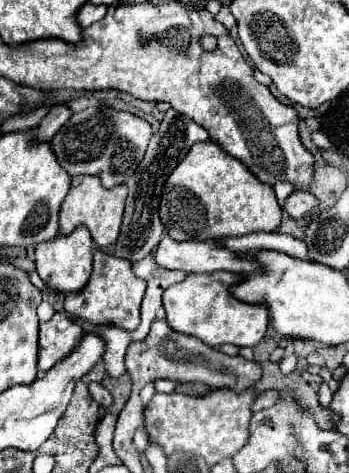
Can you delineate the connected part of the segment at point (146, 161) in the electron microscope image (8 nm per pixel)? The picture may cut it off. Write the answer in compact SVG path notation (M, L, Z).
M169 109L165 113L159 129L153 133L153 137L149 141L149 147L147 147L143 161L139 163L139 167L135 169L131 179L127 181L129 197L125 203L121 233L119 233L119 239L115 243L115 251L113 251L115 257L137 263L155 251L155 247L159 245L159 239L165 233L165 227L163 227L161 217L159 217L159 203L161 203L163 185L165 185L167 177L173 173L173 169L185 159L191 145L197 141L207 141L207 139L209 139L209 133L203 127L199 127L193 119L177 113L175 109Z

